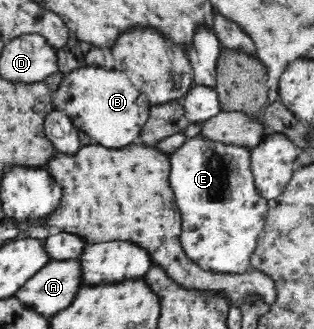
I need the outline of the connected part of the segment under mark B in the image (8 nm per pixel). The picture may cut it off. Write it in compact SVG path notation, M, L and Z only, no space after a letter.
M83 66L63 75L51 96L52 112L63 113L78 132L85 130L93 140L109 148L133 144L141 136L152 108L146 95L138 92L125 71L95 66Z

